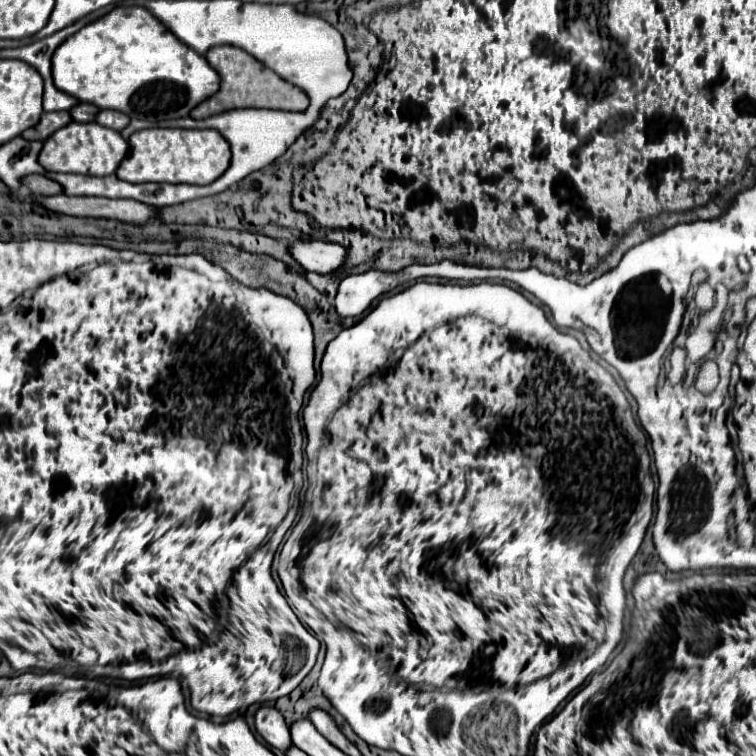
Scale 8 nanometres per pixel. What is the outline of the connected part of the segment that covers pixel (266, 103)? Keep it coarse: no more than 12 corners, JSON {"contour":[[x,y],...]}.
{"contour":[[216,46],[206,60],[222,84],[194,112],[234,108],[302,112],[304,90],[242,48]]}

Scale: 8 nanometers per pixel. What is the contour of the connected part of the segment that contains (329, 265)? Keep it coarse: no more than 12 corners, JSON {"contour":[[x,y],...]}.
{"contour":[[320,240],[290,246],[306,272],[336,272],[344,246]]}

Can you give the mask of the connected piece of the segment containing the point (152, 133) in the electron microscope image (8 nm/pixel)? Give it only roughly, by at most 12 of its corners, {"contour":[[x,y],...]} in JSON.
{"contour":[[216,130],[130,136],[126,182],[210,184],[230,164]]}

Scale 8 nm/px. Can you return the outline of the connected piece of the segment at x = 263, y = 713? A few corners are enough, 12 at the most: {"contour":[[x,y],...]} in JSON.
{"contour":[[276,708],[254,714],[258,734],[274,748],[292,746],[290,730]]}

